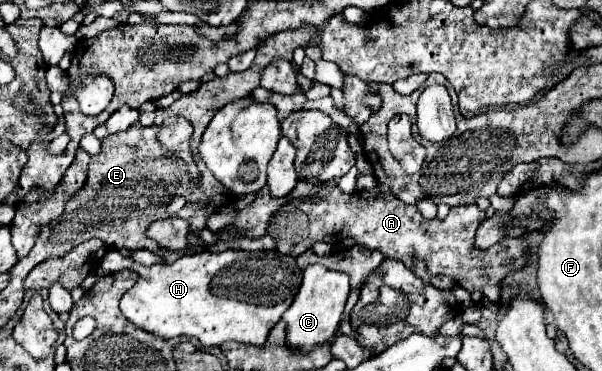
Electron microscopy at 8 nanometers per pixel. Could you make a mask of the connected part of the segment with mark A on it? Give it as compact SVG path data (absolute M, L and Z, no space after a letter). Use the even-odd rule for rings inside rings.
M326 184L326 190L312 202L286 202L286 206L274 214L268 234L276 240L276 250L280 254L294 258L306 252L314 242L324 242L326 234L354 238L356 244L362 244L368 250L380 250L386 258L396 258L410 270L416 262L424 262L428 274L450 276L464 290L482 292L484 298L498 302L500 280L508 270L526 264L526 242L508 238L508 242L498 242L488 250L476 250L474 234L484 218L486 214L478 210L478 206L454 206L444 220L424 220L416 206L402 204L394 194L384 194L379 188L344 194L338 186Z

